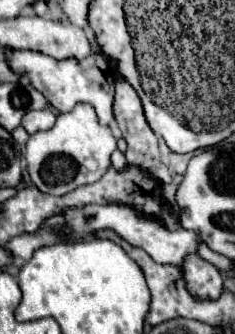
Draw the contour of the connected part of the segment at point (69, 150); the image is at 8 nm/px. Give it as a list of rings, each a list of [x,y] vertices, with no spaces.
[[[79,103],[69,113],[59,113],[51,129],[31,135],[25,143],[27,171],[33,185],[49,195],[65,195],[81,185],[95,183],[111,165],[109,157],[117,149],[117,141],[109,127],[99,125],[91,105]]]

